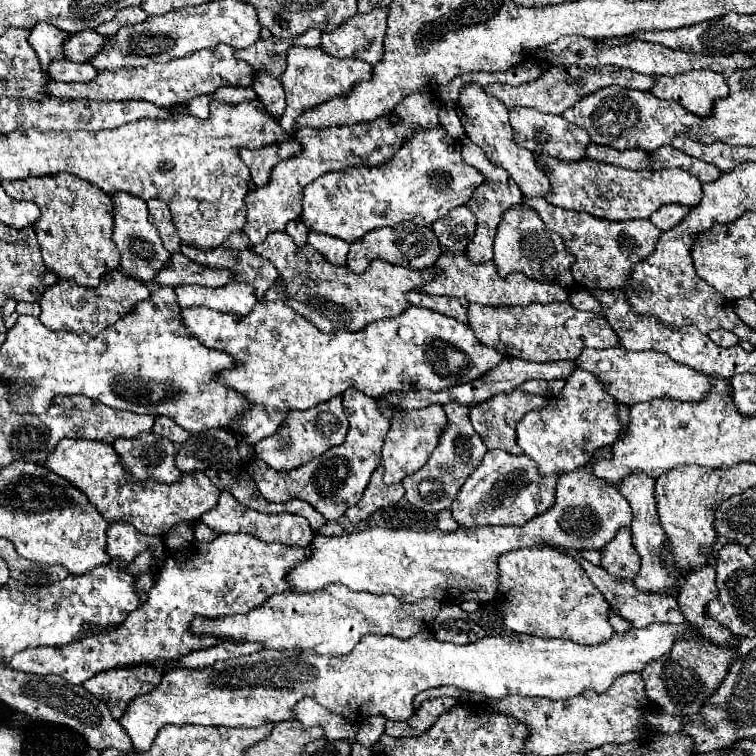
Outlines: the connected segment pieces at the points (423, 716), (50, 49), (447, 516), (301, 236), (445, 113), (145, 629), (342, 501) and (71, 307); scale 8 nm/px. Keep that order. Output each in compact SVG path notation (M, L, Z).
M433 698L433 700L423 700L421 708L411 716L411 720L395 722L389 720L385 724L385 734L389 736L421 736L425 730L429 730L439 714L449 712L457 702L453 698Z
M35 24L35 28L31 28L29 44L37 52L37 56L41 60L41 68L45 74L47 74L47 64L51 64L51 60L63 58L61 46L63 46L65 38L67 38L67 34L51 24Z
M443 510L443 512L439 512L437 514L437 528L441 530L441 532L455 532L455 530L459 530L459 524L455 524L455 518L451 516L451 512L449 510Z
M293 220L291 224L287 224L287 228L285 228L285 232L301 246L301 244L305 244L307 242L307 234L309 234L309 230L305 228L305 224L301 222L301 220Z
M441 108L439 110L439 122L453 138L459 140L459 136L465 136L461 120L459 120L459 116L457 116L457 112L453 108Z
M219 534L211 542L193 542L189 548L183 552L175 552L167 558L159 580L155 586L149 590L147 602L135 608L123 624L117 626L115 632L107 636L89 636L85 640L75 640L71 644L63 646L43 646L43 648L29 648L13 656L9 662L11 668L29 672L29 674L55 674L65 678L71 684L83 684L97 672L109 670L109 668L119 668L119 666L131 666L131 664L141 664L149 662L155 658L165 658L165 660L175 660L181 658L193 650L203 650L209 646L219 644L219 638L207 638L207 636L195 636L189 632L189 624L193 616L205 616L205 618L219 618L219 616L229 616L229 614L247 614L255 606L261 606L267 598L271 598L275 592L285 592L289 586L285 582L287 572L299 564L309 554L309 548L289 548L283 544L267 544L251 534Z
M355 388L343 394L343 410L349 420L347 438L341 446L327 450L321 458L315 458L289 472L277 472L259 458L251 458L247 462L247 472L269 502L299 498L309 502L323 516L327 516L327 520L337 520L345 514L349 506L355 506L361 500L373 470L381 464L381 444L389 430L389 420L385 416L379 416L379 406L375 404L375 398L363 396L363 392Z
M121 270L105 272L99 286L95 288L83 288L83 286L77 286L75 282L61 280L55 286L47 288L47 292L43 294L43 300L39 300L41 304L39 320L51 330L87 332L89 336L99 336L99 332L113 328L117 320L121 320L127 312L131 312L131 308L137 302L147 300L149 294L151 292L141 280L135 280L123 274Z

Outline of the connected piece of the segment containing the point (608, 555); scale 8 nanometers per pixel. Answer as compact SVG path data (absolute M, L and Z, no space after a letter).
M621 528L615 540L601 550L601 568L619 578L633 578L639 572L639 554L631 544L629 528Z

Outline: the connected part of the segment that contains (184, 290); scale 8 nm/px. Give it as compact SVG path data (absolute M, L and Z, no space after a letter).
M229 282L227 286L219 286L219 288L177 286L175 294L181 308L207 306L219 312L241 314L241 316L249 314L257 302L253 288L249 284L239 284L239 282Z

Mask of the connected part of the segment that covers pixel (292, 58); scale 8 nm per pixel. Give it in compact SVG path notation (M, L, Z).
M291 46L287 50L287 68L281 76L283 86L285 86L285 98L287 98L287 108L285 108L285 114L281 116L281 126L285 130L287 128L291 130L293 122L297 120L299 114L303 114L305 110L317 106L333 96L347 94L355 82L367 80L367 76L371 76L371 66L363 60L355 60L355 58L339 60L337 56L327 56L327 52L323 52L321 46L317 46L317 48Z

